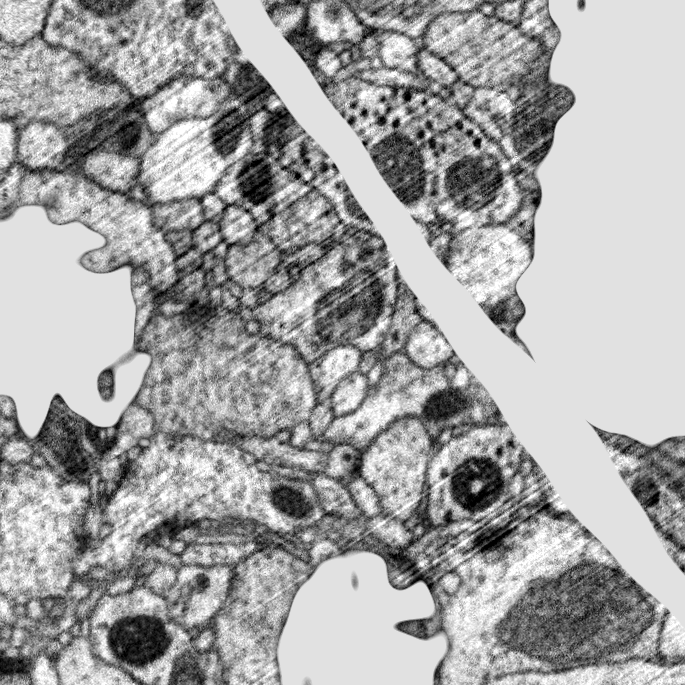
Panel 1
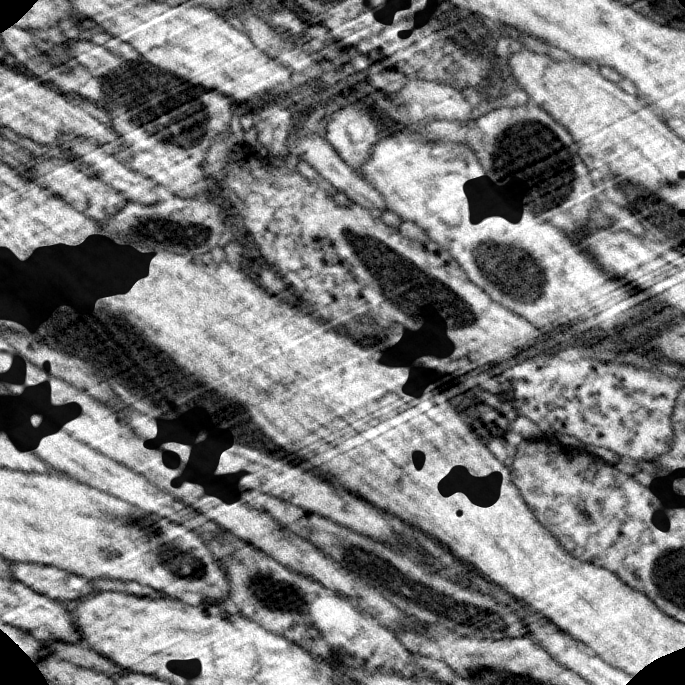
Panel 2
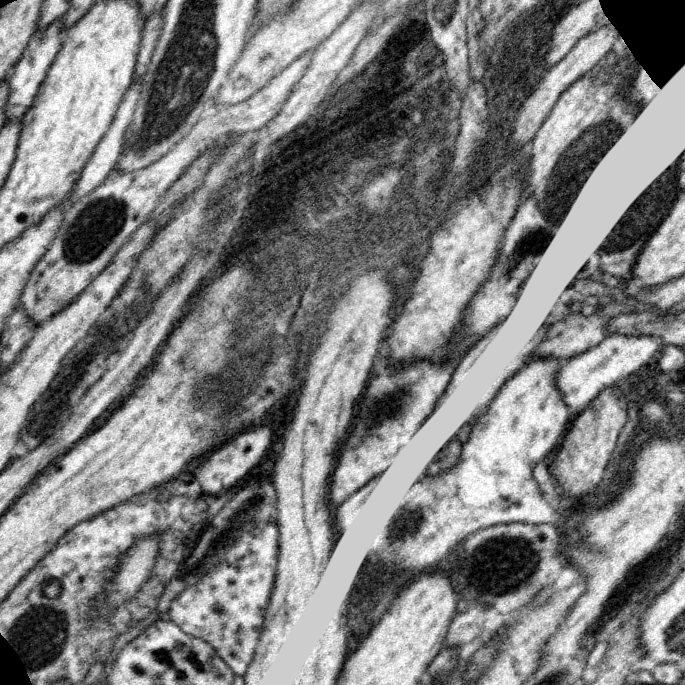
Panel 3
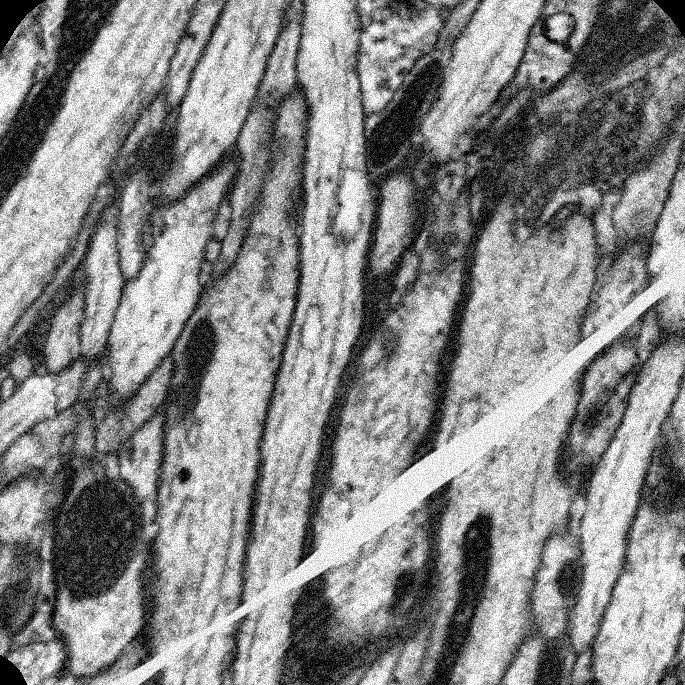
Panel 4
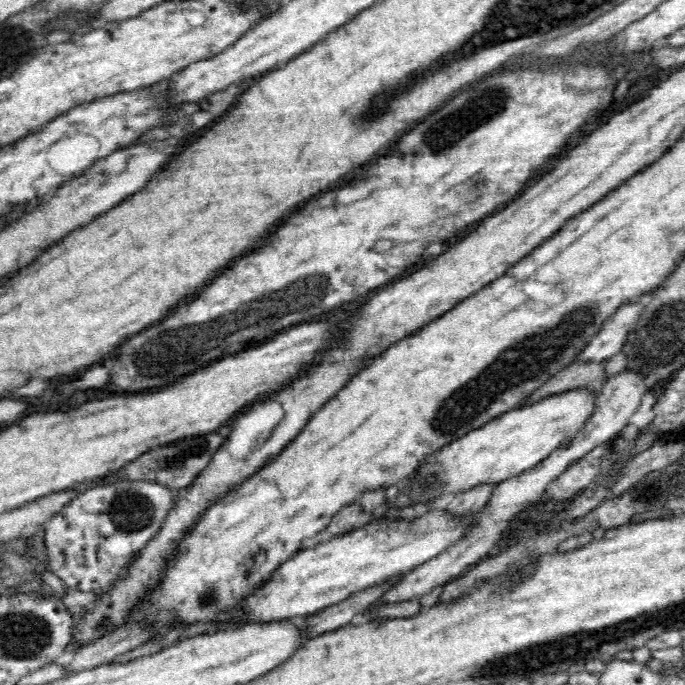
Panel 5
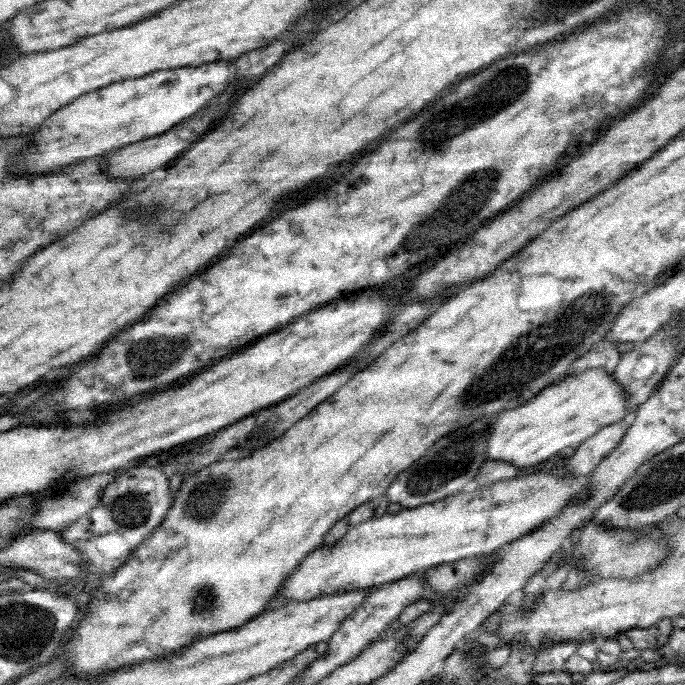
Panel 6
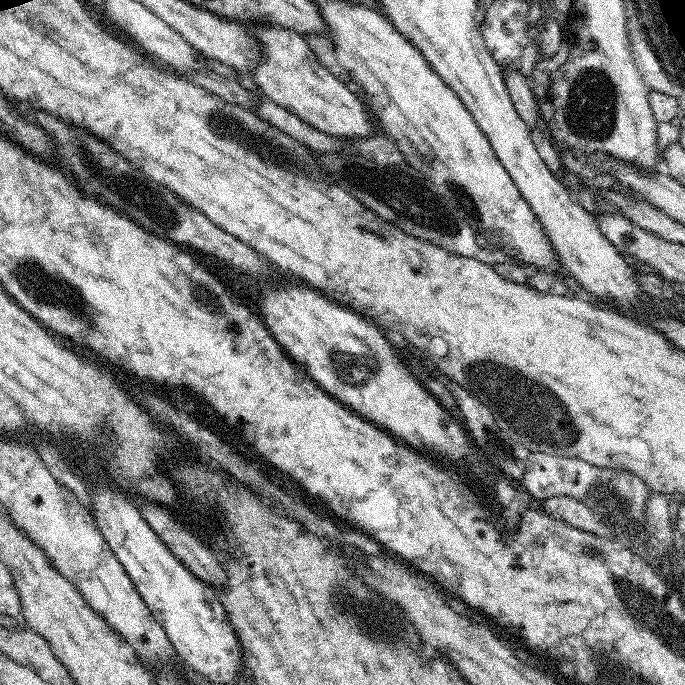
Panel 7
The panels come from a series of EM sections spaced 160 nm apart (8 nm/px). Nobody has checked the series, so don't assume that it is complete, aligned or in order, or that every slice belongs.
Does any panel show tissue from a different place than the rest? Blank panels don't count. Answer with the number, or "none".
1

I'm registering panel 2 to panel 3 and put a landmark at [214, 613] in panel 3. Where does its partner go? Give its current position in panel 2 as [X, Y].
[636, 418]

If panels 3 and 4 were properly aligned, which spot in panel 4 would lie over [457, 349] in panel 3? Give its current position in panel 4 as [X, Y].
[208, 336]

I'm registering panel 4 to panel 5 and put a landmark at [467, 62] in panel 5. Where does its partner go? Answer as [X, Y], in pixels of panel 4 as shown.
[439, 649]

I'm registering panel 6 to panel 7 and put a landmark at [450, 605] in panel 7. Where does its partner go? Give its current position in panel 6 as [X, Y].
[59, 349]

